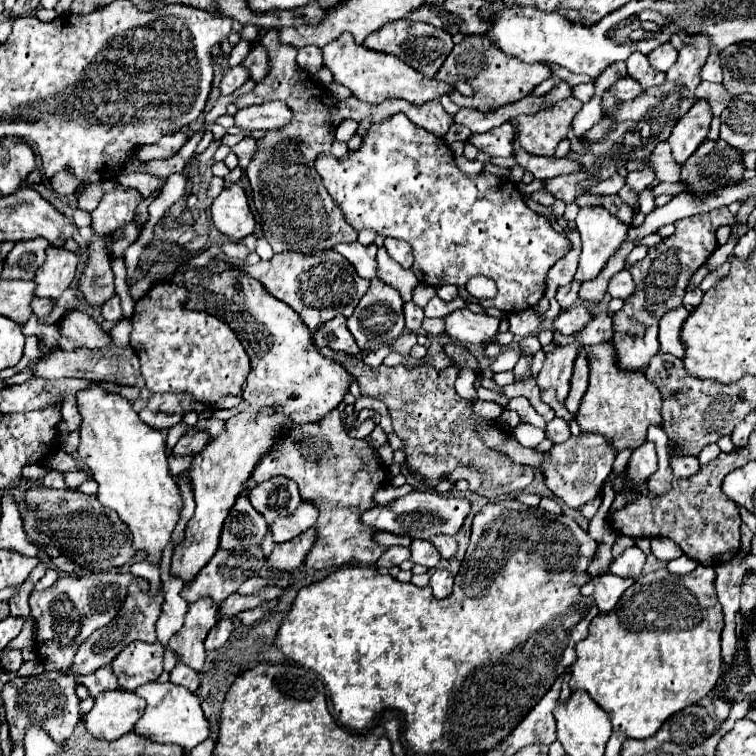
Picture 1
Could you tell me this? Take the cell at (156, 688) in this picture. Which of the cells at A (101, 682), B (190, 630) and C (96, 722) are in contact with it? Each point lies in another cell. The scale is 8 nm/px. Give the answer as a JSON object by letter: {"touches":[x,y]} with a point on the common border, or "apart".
{"A":"apart","B":"apart","C":{"touches":[143,709]}}

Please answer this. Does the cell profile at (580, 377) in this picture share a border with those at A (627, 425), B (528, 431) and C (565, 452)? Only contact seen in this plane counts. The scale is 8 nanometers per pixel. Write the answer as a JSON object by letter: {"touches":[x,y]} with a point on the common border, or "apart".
{"A":{"touches":[588,379]},"B":"apart","C":"apart"}

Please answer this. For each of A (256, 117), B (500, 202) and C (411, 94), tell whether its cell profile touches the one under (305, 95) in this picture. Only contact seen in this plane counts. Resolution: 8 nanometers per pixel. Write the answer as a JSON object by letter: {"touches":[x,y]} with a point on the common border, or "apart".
{"A":{"touches":[272,100]},"B":{"touches":[329,192]},"C":{"touches":[393,98]}}

